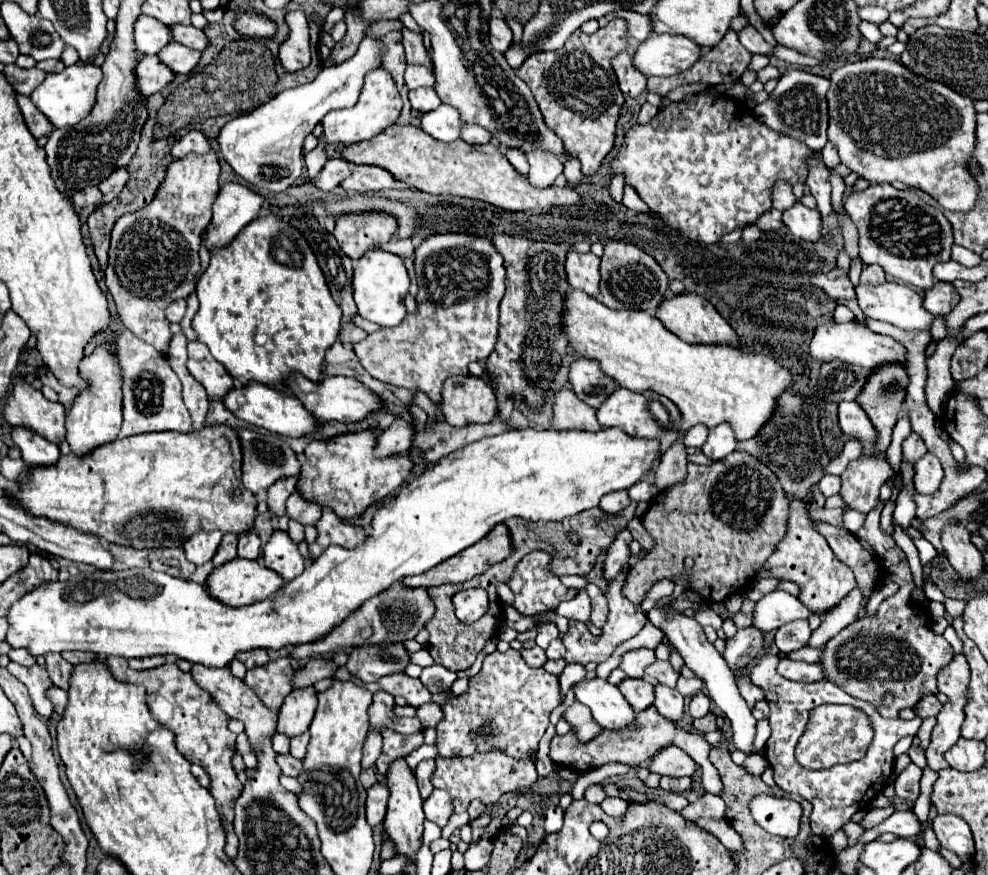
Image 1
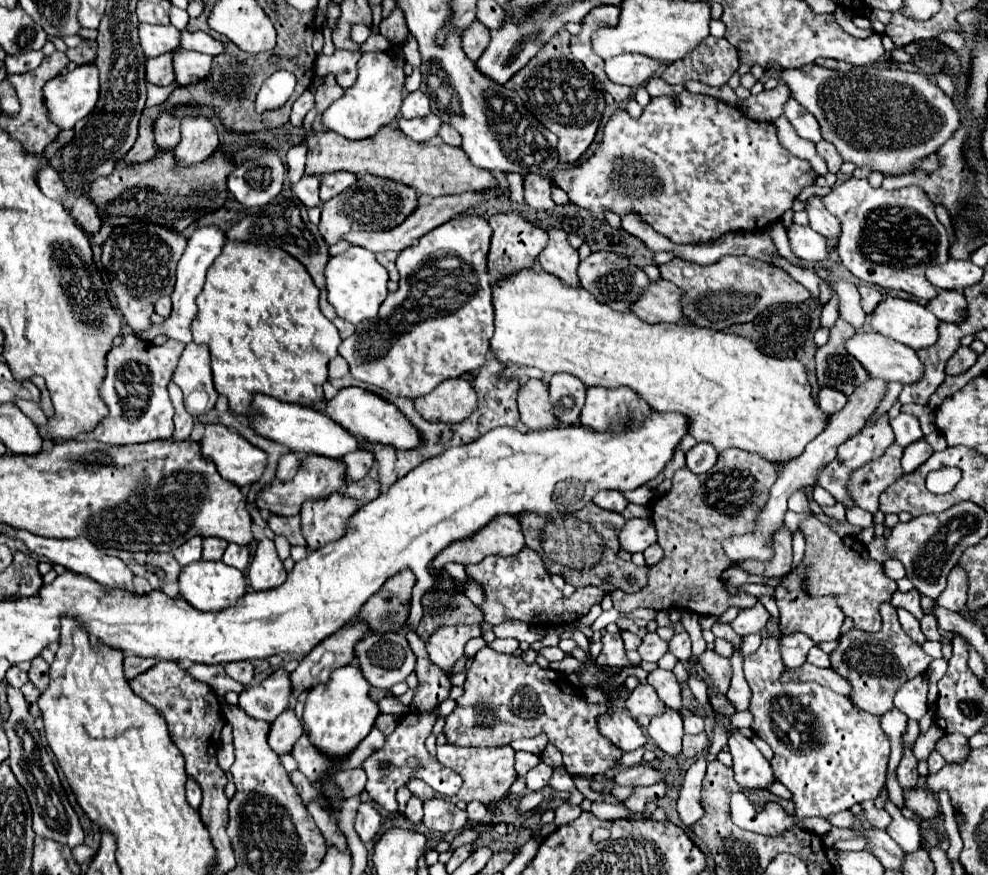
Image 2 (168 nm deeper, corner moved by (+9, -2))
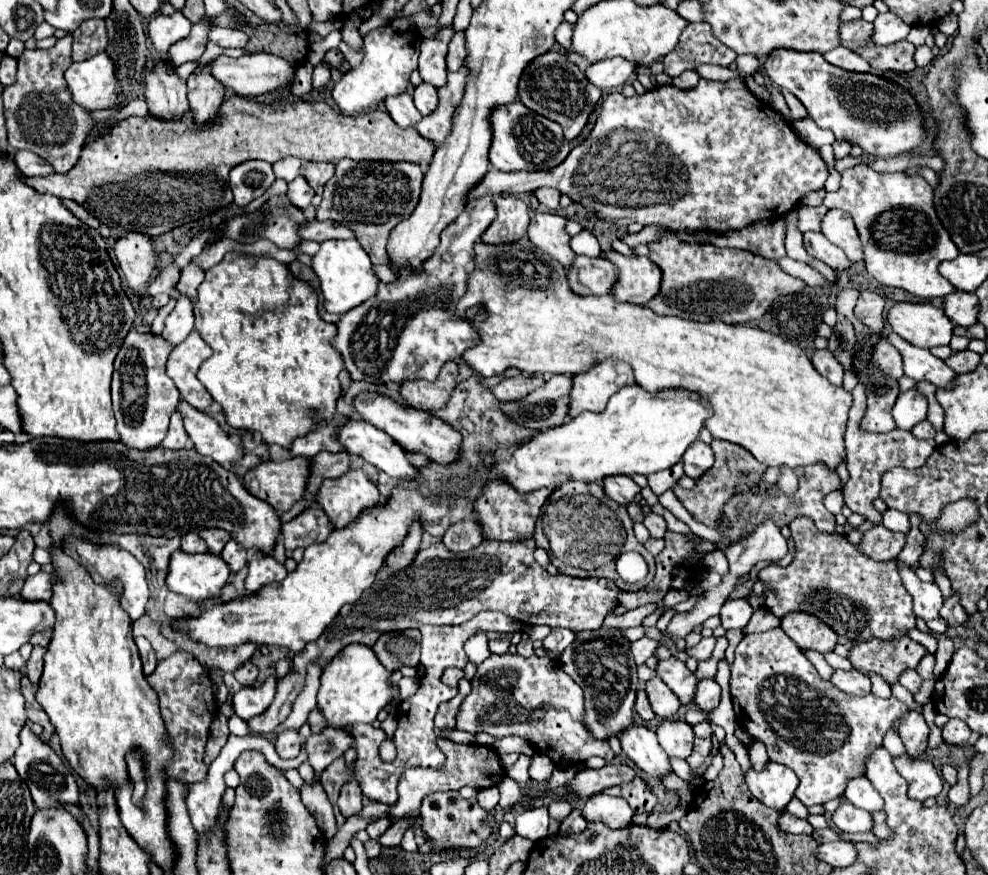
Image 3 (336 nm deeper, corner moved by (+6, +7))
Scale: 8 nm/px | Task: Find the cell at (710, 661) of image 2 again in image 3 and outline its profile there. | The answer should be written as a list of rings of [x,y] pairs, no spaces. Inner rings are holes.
[[[702,678],[698,682],[694,700],[696,700],[698,708],[714,710],[718,706],[718,702],[720,702],[720,686],[718,686],[716,678]]]

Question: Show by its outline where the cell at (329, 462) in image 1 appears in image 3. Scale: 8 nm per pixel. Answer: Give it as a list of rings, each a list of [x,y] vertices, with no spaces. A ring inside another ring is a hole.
[[[288,458],[284,462],[268,460],[244,476],[244,486],[276,512],[286,512],[304,498],[310,472],[312,462],[308,458]]]

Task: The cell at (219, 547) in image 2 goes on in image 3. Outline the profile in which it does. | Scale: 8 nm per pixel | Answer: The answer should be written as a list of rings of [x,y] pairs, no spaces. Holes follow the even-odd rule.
[[[210,528],[210,530],[200,530],[198,532],[202,536],[202,540],[208,544],[208,550],[212,554],[220,554],[222,548],[226,546],[226,542],[230,540],[230,534],[226,530],[220,528]]]

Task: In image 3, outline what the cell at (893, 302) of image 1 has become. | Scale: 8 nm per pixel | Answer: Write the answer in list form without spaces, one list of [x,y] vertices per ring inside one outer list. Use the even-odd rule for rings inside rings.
[[[896,302],[888,310],[886,322],[898,336],[906,338],[914,346],[928,350],[950,344],[954,328],[944,310],[932,306],[930,302]]]

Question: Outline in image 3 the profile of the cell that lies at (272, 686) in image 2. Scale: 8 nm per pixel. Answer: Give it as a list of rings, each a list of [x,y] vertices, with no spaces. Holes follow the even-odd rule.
[[[268,676],[260,686],[246,686],[234,694],[234,710],[242,720],[250,720],[256,714],[262,714],[274,700],[278,686],[278,676]]]

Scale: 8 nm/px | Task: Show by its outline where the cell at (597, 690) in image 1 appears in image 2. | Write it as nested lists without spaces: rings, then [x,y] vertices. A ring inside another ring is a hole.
[[[613,711],[613,715],[601,715],[599,729],[623,753],[641,749],[647,743],[647,735],[643,733],[643,729],[637,725],[637,721],[627,711],[623,713]]]

